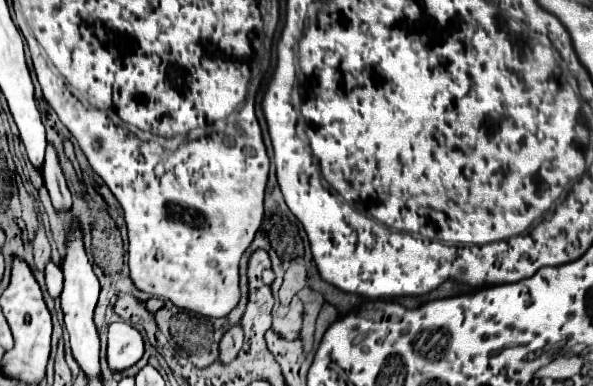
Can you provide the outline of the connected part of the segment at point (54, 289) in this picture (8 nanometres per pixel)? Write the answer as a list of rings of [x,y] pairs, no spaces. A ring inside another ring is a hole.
[[[52,259],[46,263],[46,287],[48,293],[56,299],[62,291],[62,269],[58,263],[54,263]]]

